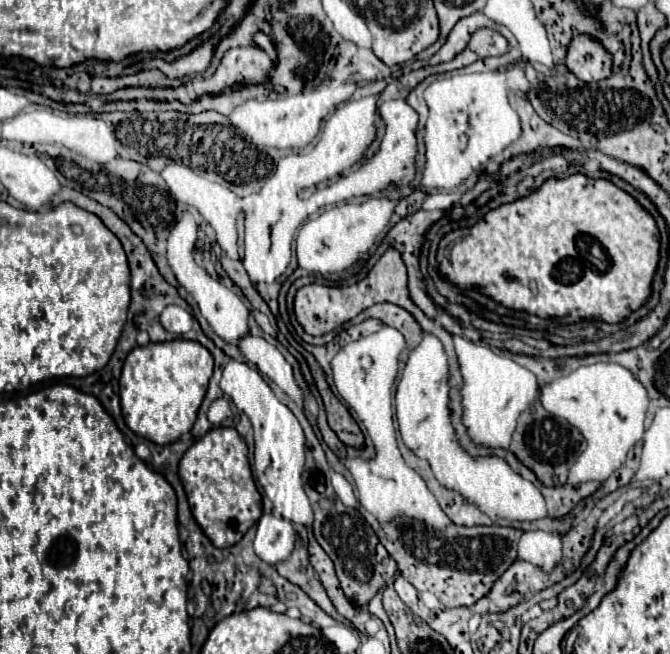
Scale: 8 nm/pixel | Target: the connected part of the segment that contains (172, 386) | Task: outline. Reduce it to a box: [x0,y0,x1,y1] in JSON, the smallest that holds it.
[119,339,213,445]

